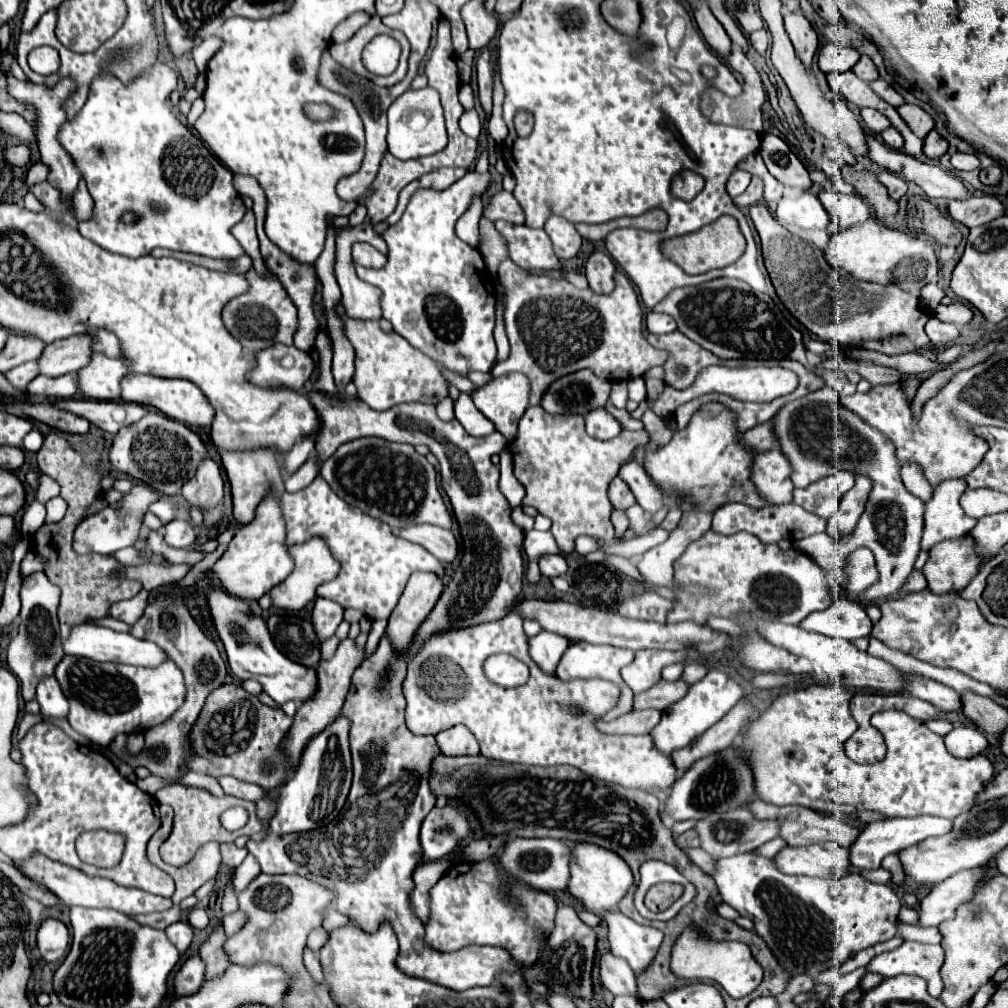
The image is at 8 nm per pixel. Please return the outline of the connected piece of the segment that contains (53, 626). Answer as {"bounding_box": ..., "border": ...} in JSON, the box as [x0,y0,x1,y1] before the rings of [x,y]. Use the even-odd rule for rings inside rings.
{"bounding_box":[7,571,63,702],"border":[[[44,571],[30,574],[23,580],[21,588],[21,626],[17,636],[9,642],[7,648],[7,664],[11,672],[17,676],[21,686],[21,696],[25,702],[35,698],[35,688],[43,678],[49,678],[55,674],[55,666],[61,662],[63,646],[59,636],[59,618],[57,618],[57,606],[59,606],[59,592],[57,586],[47,578]]]}

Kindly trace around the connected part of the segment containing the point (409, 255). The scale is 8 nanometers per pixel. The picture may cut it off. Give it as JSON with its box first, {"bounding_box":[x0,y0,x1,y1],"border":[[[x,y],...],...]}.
{"bounding_box":[357,170,497,376],"border":[[[471,170],[461,180],[451,184],[447,190],[419,188],[411,196],[401,220],[389,226],[389,230],[383,234],[383,240],[389,246],[387,266],[383,266],[381,270],[369,270],[357,266],[357,274],[365,282],[371,282],[383,290],[383,318],[393,324],[395,332],[401,334],[415,348],[423,350],[423,354],[427,354],[441,366],[455,370],[463,376],[471,370],[491,372],[497,354],[493,340],[495,302],[497,302],[493,276],[487,272],[479,250],[477,248],[471,250],[471,246],[461,242],[455,234],[455,222],[467,210],[471,198],[475,194],[481,196],[487,190],[489,180],[491,180],[489,174],[477,174]]]}

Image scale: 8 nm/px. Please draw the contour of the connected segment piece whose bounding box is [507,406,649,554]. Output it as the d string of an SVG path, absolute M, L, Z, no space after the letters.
M529 406L527 412L523 414L523 418L519 420L517 436L513 442L507 444L507 450L513 456L515 478L523 484L523 488L527 492L523 498L523 504L535 506L539 510L539 514L553 520L551 534L555 536L561 550L571 554L573 546L575 546L575 538L581 534L601 538L607 544L613 542L615 530L609 520L613 506L607 498L607 486L609 486L611 478L617 476L621 464L631 458L633 450L637 446L645 446L647 442L649 442L649 436L643 430L641 432L621 430L619 436L613 440L605 440L605 442L595 440L585 432L585 422L583 422L581 414L549 414L541 406Z

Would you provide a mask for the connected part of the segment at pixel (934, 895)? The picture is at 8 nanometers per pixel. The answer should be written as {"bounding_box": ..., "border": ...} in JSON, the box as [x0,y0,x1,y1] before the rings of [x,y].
{"bounding_box":[919,868,985,928],"border":[[[985,868],[977,870],[965,870],[949,876],[947,880],[939,882],[929,890],[927,896],[923,896],[919,904],[919,926],[931,928],[939,926],[943,920],[953,918],[957,906],[961,902],[967,902],[967,898],[973,896],[973,890],[977,884],[985,880]]]}

